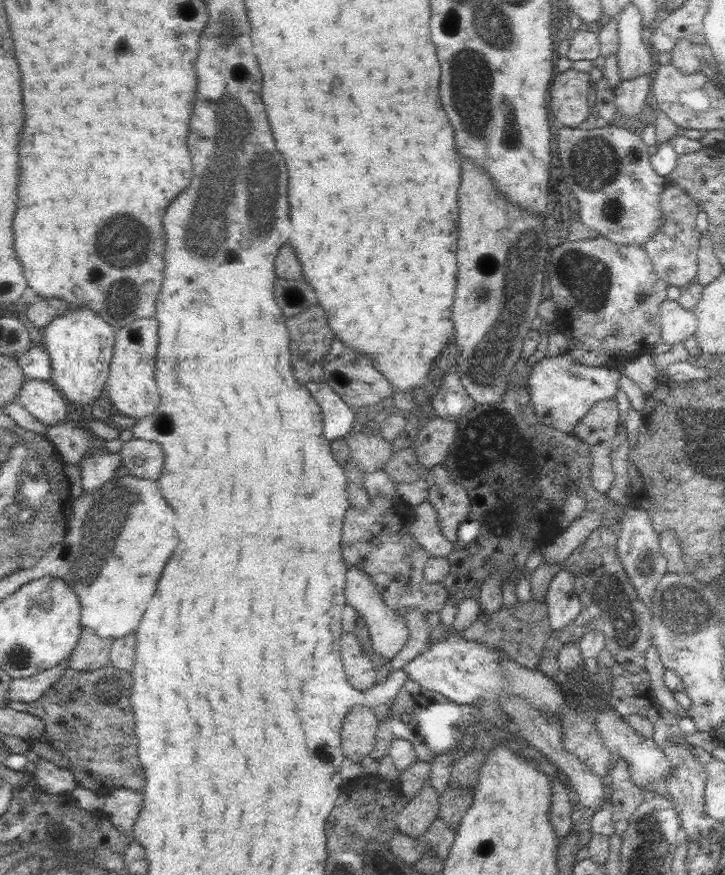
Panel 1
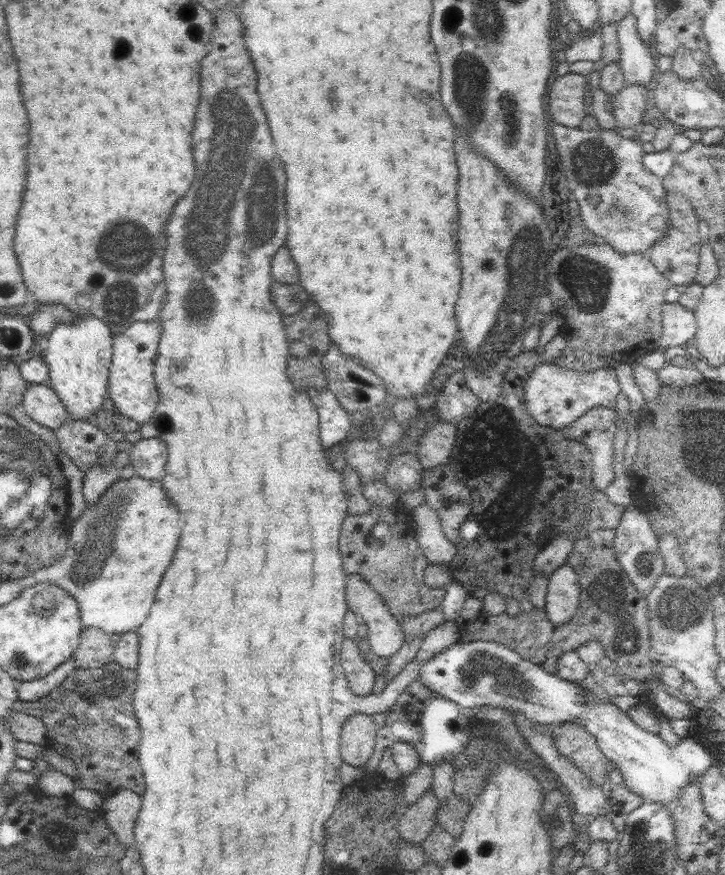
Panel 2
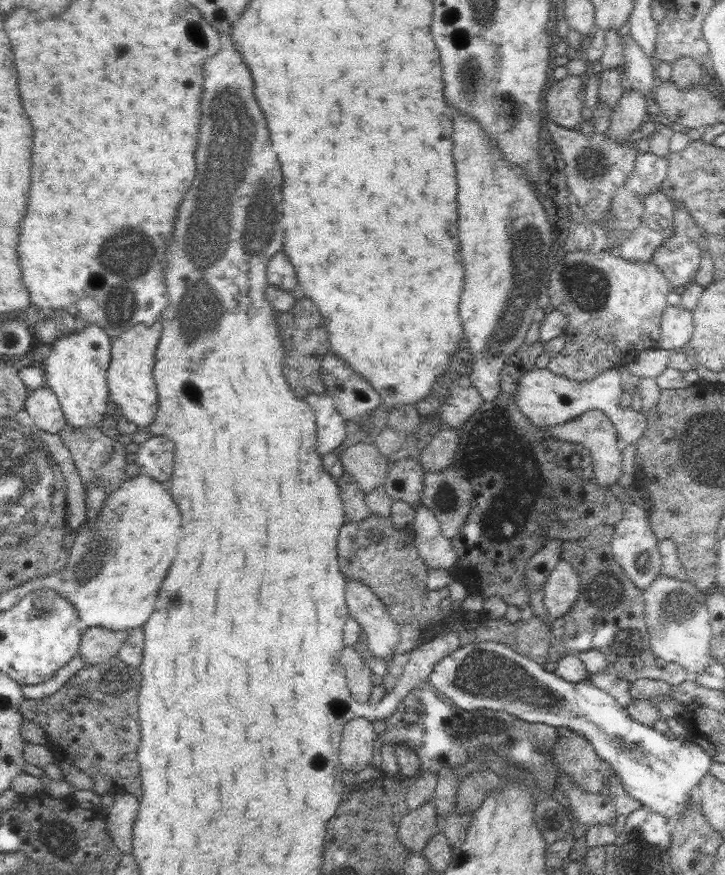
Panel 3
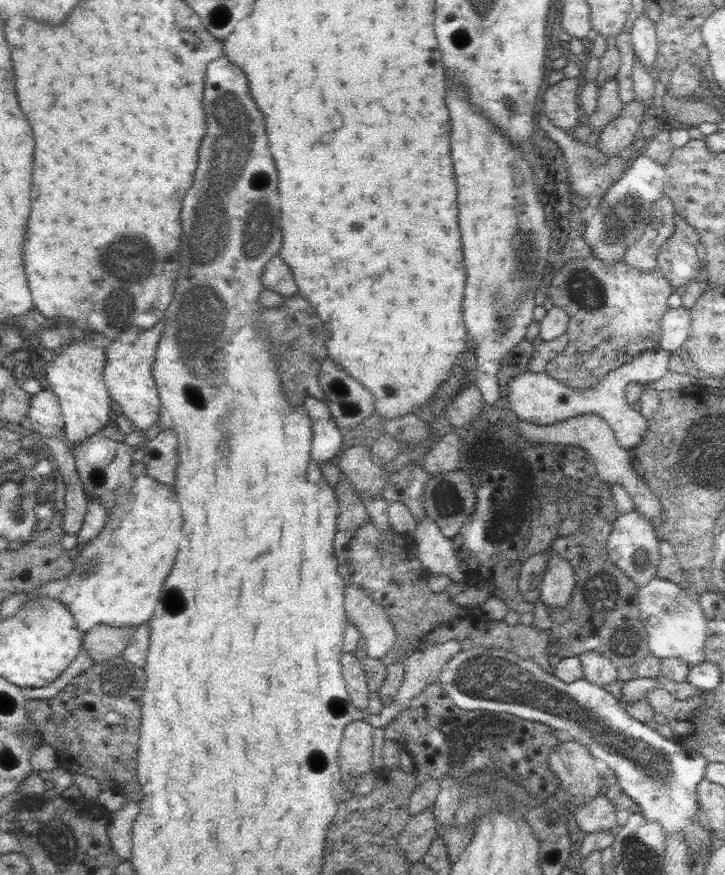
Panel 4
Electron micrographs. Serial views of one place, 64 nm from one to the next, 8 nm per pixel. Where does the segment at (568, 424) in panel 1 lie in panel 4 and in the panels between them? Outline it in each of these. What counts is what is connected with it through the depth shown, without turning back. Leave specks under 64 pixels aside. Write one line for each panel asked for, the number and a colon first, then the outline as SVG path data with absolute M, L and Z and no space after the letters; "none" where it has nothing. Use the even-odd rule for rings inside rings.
2: M539 362L527 376L523 384L523 404L537 426L547 426L553 430L569 428L579 416L583 416L593 406L605 406L615 410L615 396L619 394L617 378L613 370L571 370L555 362Z
3: M533 368L519 378L519 384L515 388L515 404L519 412L523 414L523 418L529 420L535 428L551 428L557 424L569 424L569 420L575 420L583 412L597 408L609 418L609 422L617 430L617 438L621 446L633 446L633 444L647 446L649 442L645 434L651 432L649 430L651 416L645 412L633 412L629 406L627 408L619 406L621 392L623 392L621 374L617 372L617 368L605 368L595 380L585 380L585 382L577 382L561 374L553 374L549 372L549 368L543 368L543 370Z
4: M661 348L645 350L645 352L637 354L635 358L631 358L629 364L623 364L623 366L611 370L607 376L597 380L597 384L589 386L587 390L569 388L561 380L555 380L555 378L547 376L545 372L539 374L539 372L527 370L525 374L511 378L511 382L507 384L507 402L517 420L529 422L535 426L557 424L561 420L569 420L573 416L581 416L581 414L589 414L589 412L599 414L599 418L605 420L609 424L609 428L615 432L615 438L621 448L625 448L627 452L643 450L647 446L649 422L645 422L641 412L635 412L633 406L627 404L625 386L629 382L645 384L645 382L655 382L655 380L663 378L669 368L669 364L667 364L669 358L671 358L671 352L667 352L667 350L661 350Z

